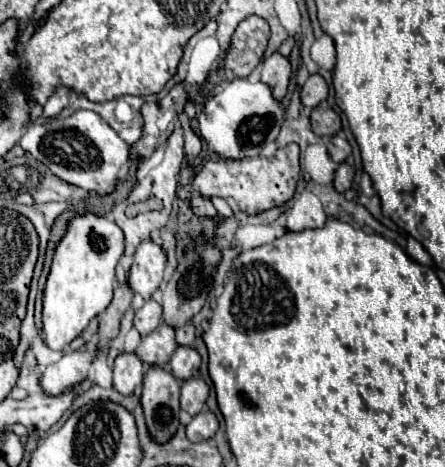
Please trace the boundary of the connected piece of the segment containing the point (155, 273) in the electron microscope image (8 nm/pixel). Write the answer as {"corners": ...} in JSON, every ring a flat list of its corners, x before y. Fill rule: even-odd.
{"corners":[[152,239,142,241,134,253,134,263,128,275,128,285,136,293,140,293,144,299,150,299,150,295,162,283,164,265,166,265,164,249]]}

